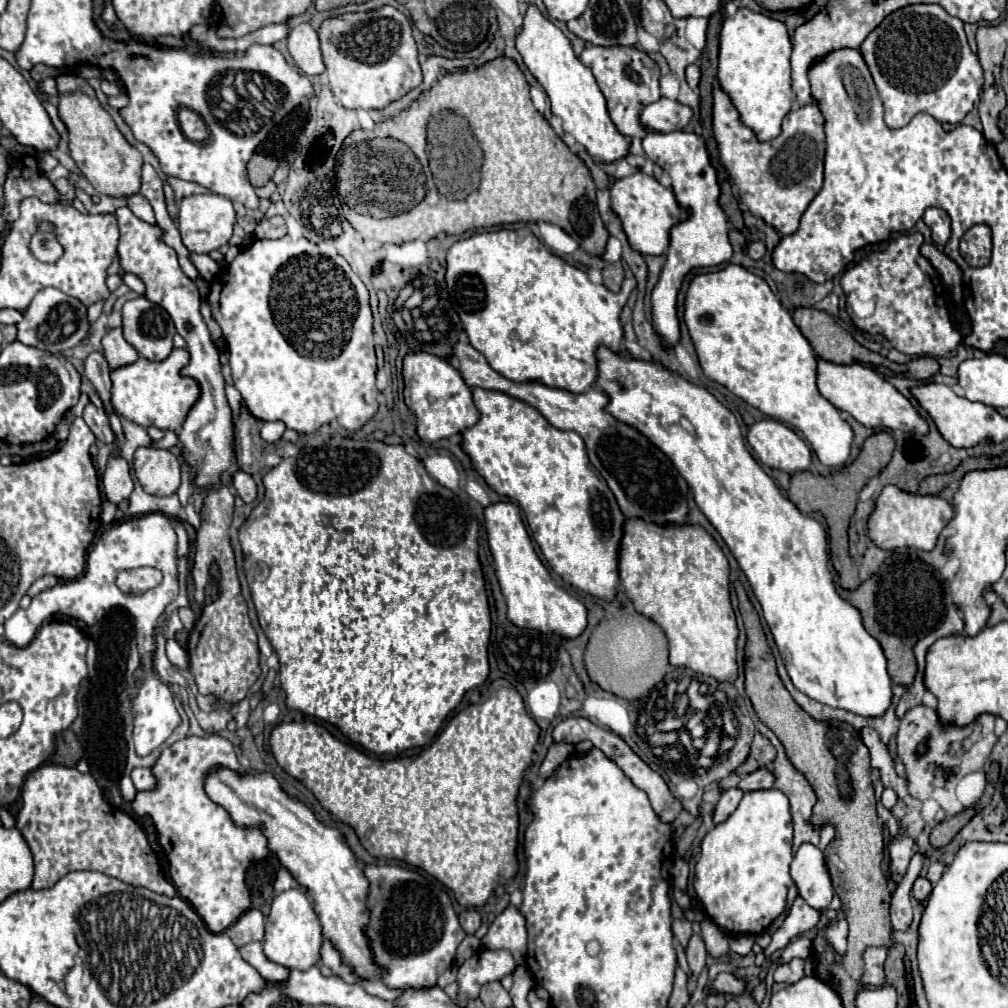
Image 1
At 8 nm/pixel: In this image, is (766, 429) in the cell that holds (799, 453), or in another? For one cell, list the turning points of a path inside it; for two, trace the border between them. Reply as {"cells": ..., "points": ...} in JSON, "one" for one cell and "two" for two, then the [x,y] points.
{"cells":"one","points":[[784,437]]}

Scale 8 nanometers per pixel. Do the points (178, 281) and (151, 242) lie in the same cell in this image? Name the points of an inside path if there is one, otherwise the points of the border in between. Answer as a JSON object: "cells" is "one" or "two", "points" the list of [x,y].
{"cells":"one","points":[[165,263]]}

